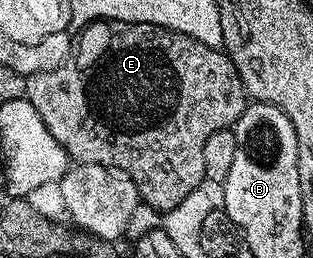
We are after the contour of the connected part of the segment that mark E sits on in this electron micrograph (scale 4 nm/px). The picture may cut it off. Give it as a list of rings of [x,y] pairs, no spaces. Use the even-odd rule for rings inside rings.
[[[92,21],[77,30],[70,46],[68,59],[60,67],[52,71],[44,71],[26,78],[25,100],[40,115],[44,127],[64,147],[71,162],[79,165],[103,165],[106,169],[120,169],[127,173],[136,183],[138,195],[143,205],[150,205],[159,211],[175,208],[183,202],[189,194],[200,187],[201,181],[206,177],[204,171],[204,143],[208,143],[208,135],[216,135],[216,131],[233,127],[246,110],[248,94],[242,86],[240,75],[230,61],[230,57],[222,49],[213,49],[186,33],[177,33],[175,29],[165,29],[152,23],[136,23],[135,21]]]

